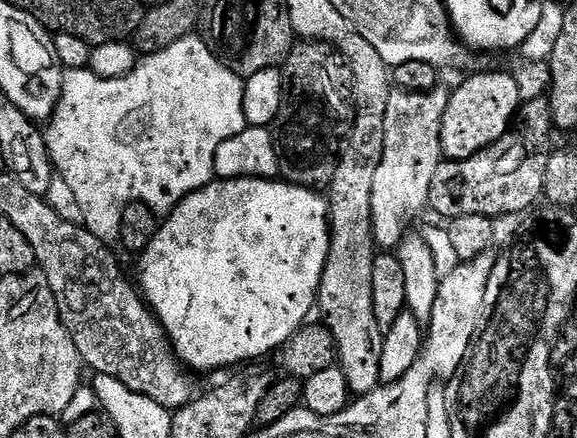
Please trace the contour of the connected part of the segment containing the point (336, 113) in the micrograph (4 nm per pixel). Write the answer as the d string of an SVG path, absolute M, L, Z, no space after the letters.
M301 40L283 59L280 67L281 103L275 119L275 141L277 149L291 165L297 166L301 173L300 181L310 188L328 187L335 176L335 168L343 143L351 133L351 119L355 113L351 105L351 70L340 50L328 42Z

